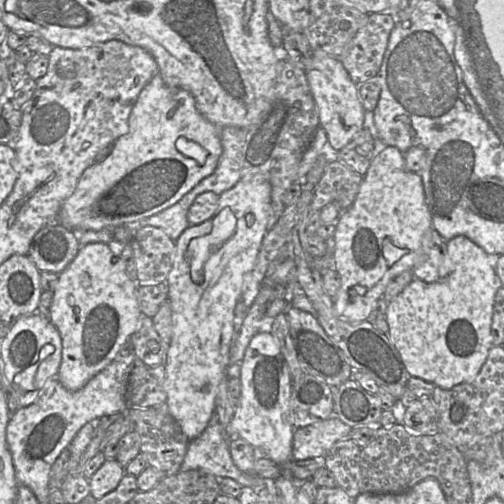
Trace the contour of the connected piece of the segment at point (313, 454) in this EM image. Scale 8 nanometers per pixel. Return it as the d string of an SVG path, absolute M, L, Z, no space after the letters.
M333 412L326 420L294 429L292 454L296 460L324 458L331 447L348 436L351 427Z

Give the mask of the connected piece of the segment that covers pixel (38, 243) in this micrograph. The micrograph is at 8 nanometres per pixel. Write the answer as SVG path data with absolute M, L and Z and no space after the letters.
M54 219L36 233L28 255L39 272L59 275L76 257L80 247L77 232Z

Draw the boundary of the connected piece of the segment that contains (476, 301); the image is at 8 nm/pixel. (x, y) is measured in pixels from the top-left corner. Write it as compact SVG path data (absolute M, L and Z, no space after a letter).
M459 235L446 242L447 253L440 266L439 274L442 279L426 283L414 278L406 288L392 301L387 303L386 320L389 326L389 337L398 350L401 359L410 376L421 378L442 389L451 389L454 386L472 382L477 377L483 364L485 363L489 350L492 348L491 323L493 316L493 306L496 294L496 273L489 263L488 254L469 238Z

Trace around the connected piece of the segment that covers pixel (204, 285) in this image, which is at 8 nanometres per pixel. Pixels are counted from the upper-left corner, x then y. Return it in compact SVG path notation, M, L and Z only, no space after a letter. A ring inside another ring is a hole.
M255 175L251 180L240 179L235 186L219 195L218 207L213 218L199 225L189 225L180 235L180 237L175 241L176 243L173 255L172 268L167 277L168 302L171 306L172 312L172 338L166 349L166 376L164 389L167 394L167 399L165 404L167 405L170 414L173 416L173 418L181 428L182 432L189 440L195 439L203 432L211 416L213 415L218 385L221 382L223 376L226 375L226 370L229 365L229 357L231 358L231 347L234 345L235 308L241 298L244 277L247 273L251 272L254 269L263 239L266 233L274 227L277 220L279 219L279 217L276 217L276 213L273 211L273 208L271 206L271 192L271 184L268 179L263 175ZM226 207L229 207L235 216L227 221L217 220L216 215L218 214L218 212Z

